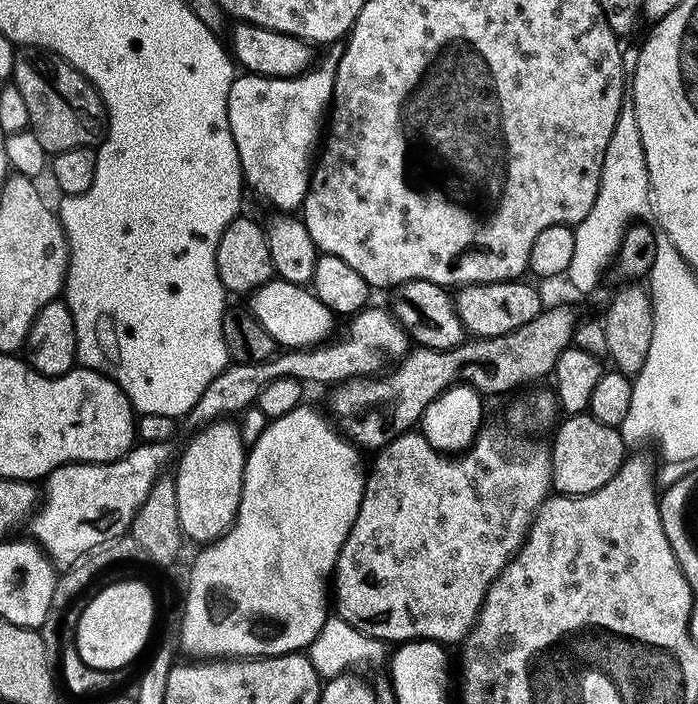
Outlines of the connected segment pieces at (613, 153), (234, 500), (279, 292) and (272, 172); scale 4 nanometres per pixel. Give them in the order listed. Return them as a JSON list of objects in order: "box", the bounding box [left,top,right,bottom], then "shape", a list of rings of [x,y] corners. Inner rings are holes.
[{"box":[566,102,653,294],"shape":[[[626,102],[618,114],[618,123],[614,125],[614,134],[610,134],[610,146],[606,146],[606,158],[602,158],[602,178],[598,186],[598,198],[594,198],[594,206],[590,206],[590,214],[582,218],[582,222],[574,228],[574,255],[570,258],[570,266],[566,273],[569,280],[581,294],[587,294],[602,284],[600,275],[604,267],[613,263],[620,251],[620,243],[629,227],[645,219],[644,215],[653,211],[652,187],[646,170],[646,154],[642,146],[642,134],[638,130],[638,118],[634,114],[634,106]]]},{"box":[174,418,246,546],"shape":[[[221,418],[209,422],[188,440],[184,453],[180,456],[180,465],[176,468],[174,479],[176,493],[178,494],[178,522],[181,533],[192,540],[197,540],[197,545],[204,546],[214,540],[219,540],[236,519],[236,511],[240,508],[240,495],[244,489],[244,461],[246,459],[246,444],[242,439],[242,432],[227,419]]]},{"box":[250,278,334,349],"shape":[[[273,278],[251,293],[250,300],[252,300],[251,316],[267,330],[272,341],[281,349],[313,347],[321,343],[332,328],[334,314],[303,284],[291,284]]]},{"box":[228,55,336,213],"shape":[[[335,55],[328,56],[299,76],[240,74],[230,86],[228,121],[245,185],[281,213],[295,213],[308,193],[314,153],[332,102],[336,61]]]}]

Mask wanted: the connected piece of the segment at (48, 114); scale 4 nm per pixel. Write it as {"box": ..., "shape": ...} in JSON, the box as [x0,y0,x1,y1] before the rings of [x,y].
{"box":[11,59,108,154],"shape":[[[20,59],[12,65],[11,79],[26,101],[30,130],[50,154],[85,145],[96,146],[104,139],[104,133],[108,131],[108,114],[104,111],[104,99],[92,83],[85,83],[84,100],[68,101],[62,85],[52,84],[51,78],[43,76],[30,61]]]}

